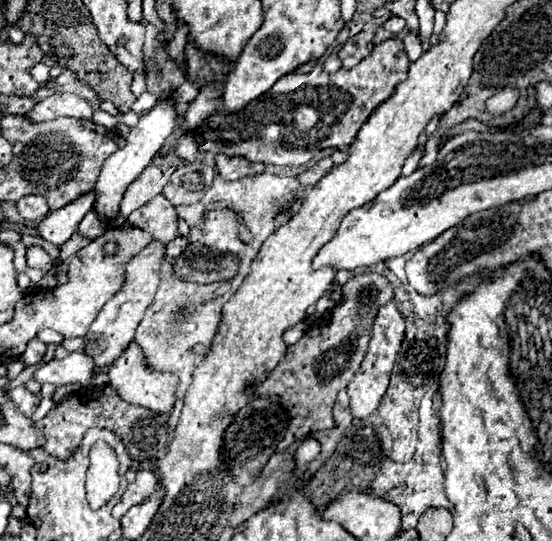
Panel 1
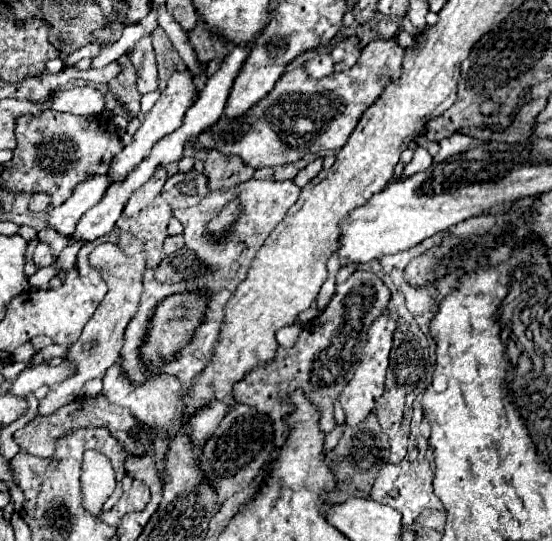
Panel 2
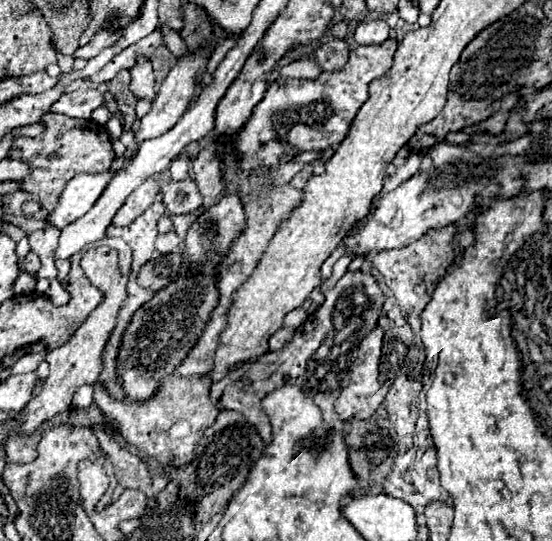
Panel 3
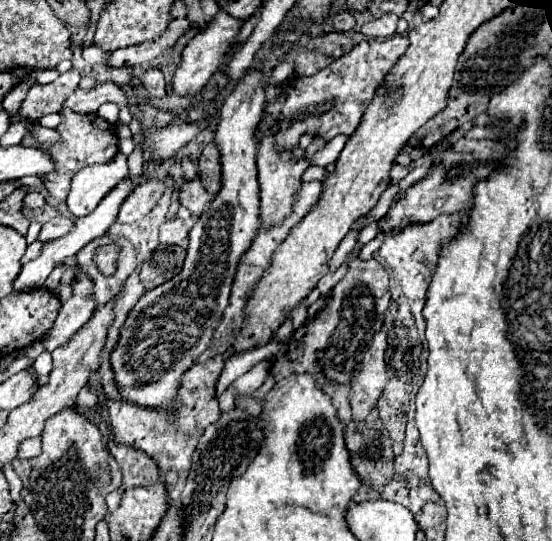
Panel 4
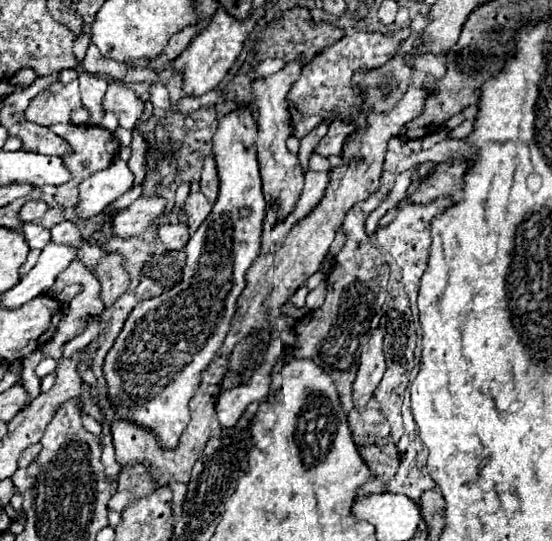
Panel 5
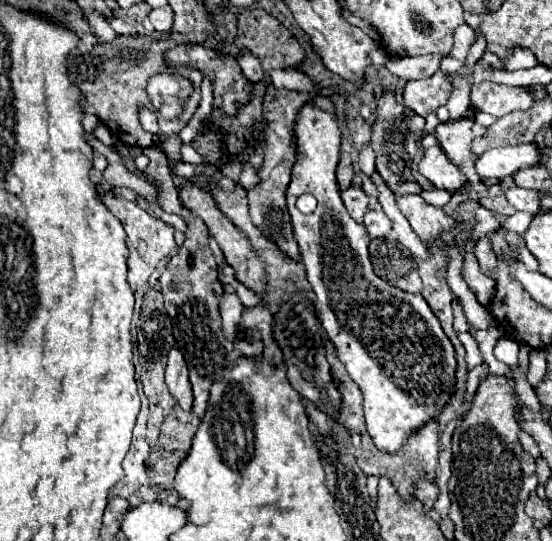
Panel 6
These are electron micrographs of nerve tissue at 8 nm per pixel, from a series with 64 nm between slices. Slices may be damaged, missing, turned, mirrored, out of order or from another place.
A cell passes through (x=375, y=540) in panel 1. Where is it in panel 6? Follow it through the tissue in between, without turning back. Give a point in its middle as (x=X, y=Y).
(x=146, y=528)

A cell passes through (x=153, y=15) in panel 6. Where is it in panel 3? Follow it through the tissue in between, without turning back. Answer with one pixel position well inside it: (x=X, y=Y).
(x=375, y=32)

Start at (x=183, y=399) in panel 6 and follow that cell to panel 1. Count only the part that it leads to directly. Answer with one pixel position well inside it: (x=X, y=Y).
(x=365, y=391)

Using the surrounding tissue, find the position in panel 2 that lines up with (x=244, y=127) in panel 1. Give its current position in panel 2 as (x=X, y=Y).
(x=238, y=132)

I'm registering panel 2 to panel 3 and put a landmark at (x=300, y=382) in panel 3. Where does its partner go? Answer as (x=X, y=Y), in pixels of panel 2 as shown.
(x=307, y=377)

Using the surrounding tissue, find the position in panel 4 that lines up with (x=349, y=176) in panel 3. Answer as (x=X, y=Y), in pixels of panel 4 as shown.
(x=356, y=171)

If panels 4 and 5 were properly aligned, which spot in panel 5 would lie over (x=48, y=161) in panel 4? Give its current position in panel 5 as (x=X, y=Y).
(x=50, y=170)

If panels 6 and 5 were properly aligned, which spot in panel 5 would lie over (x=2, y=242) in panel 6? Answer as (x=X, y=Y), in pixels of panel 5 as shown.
(x=547, y=233)

